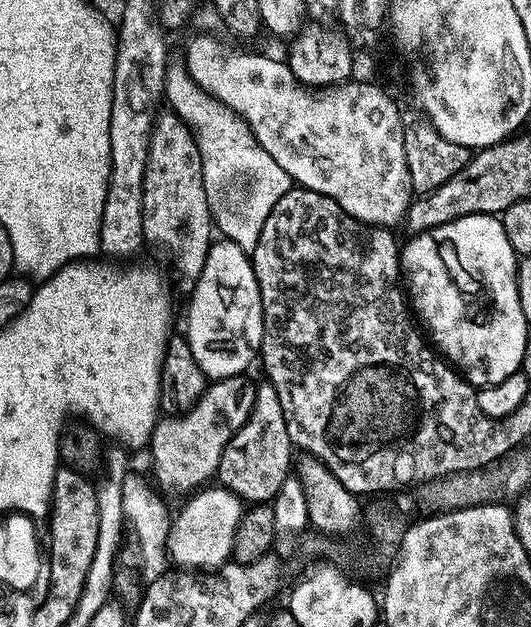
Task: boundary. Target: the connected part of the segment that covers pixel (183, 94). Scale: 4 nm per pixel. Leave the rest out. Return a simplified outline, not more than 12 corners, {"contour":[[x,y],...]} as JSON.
{"contour":[[165,70],[212,223],[250,254],[295,186],[239,114]]}

